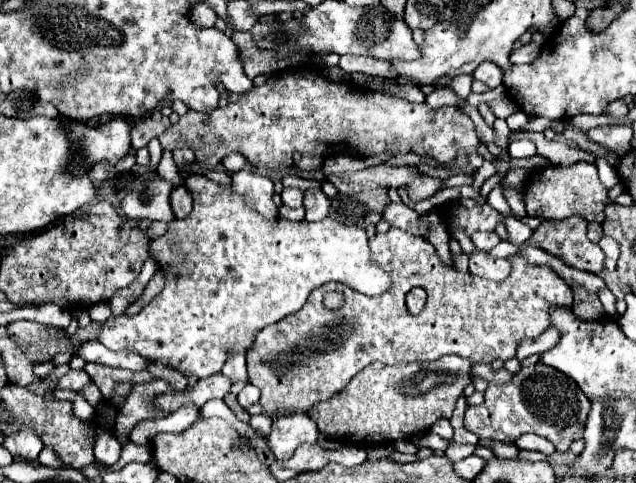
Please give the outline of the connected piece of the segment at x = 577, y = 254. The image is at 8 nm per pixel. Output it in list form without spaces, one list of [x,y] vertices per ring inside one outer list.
[[[581,216],[565,220],[543,220],[525,246],[539,246],[549,254],[561,258],[567,266],[585,272],[601,272],[605,254],[587,238],[587,222]]]

